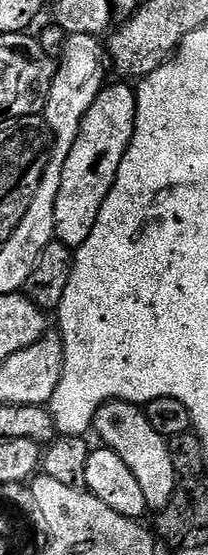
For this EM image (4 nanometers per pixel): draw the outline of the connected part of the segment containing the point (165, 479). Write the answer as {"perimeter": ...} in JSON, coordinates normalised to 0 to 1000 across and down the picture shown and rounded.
{"perimeter":[[[514,723],[457,742],[447,780],[495,793],[481,796],[510,807],[563,813],[563,820],[601,827],[620,849],[639,849],[659,872],[697,890],[712,919],[788,917],[841,890],[851,854],[832,827],[813,827],[808,789],[736,777],[736,762],[716,762],[702,742],[663,730],[625,730],[615,723]]]}

